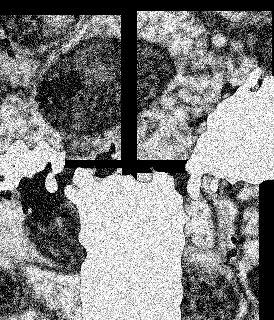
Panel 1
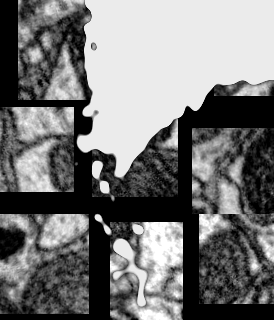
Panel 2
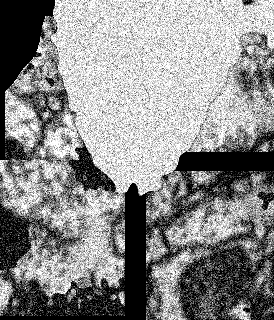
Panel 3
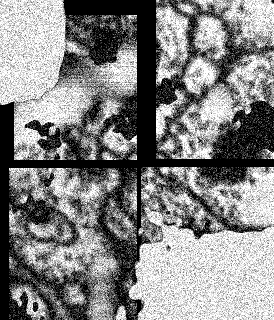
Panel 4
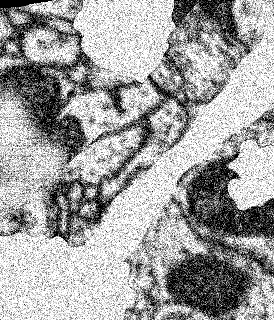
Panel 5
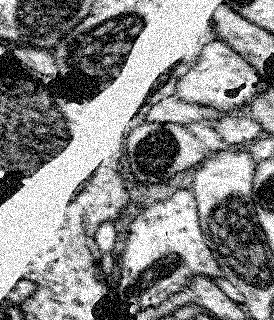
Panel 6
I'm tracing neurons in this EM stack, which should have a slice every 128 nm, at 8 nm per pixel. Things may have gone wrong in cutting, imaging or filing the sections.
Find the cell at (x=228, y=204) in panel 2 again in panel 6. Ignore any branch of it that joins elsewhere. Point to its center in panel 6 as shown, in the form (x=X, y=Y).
(x=169, y=108)

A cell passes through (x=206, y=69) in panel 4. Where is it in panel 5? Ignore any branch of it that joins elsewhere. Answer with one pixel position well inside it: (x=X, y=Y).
(x=168, y=124)

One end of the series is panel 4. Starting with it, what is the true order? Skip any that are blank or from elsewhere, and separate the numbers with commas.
4, 3, 5, 1, 6, 2

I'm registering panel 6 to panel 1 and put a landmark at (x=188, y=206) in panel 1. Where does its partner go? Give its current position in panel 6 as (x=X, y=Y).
(x=242, y=61)

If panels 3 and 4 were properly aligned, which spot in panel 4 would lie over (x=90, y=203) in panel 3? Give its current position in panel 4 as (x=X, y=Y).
(x=244, y=91)

